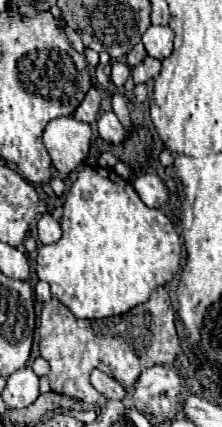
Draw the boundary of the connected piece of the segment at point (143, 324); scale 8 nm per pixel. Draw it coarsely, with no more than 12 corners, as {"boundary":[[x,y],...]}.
{"boundary":[[165,288],[121,316],[79,320],[43,304],[39,350],[53,392],[102,407],[105,370],[131,390],[171,364]]}

